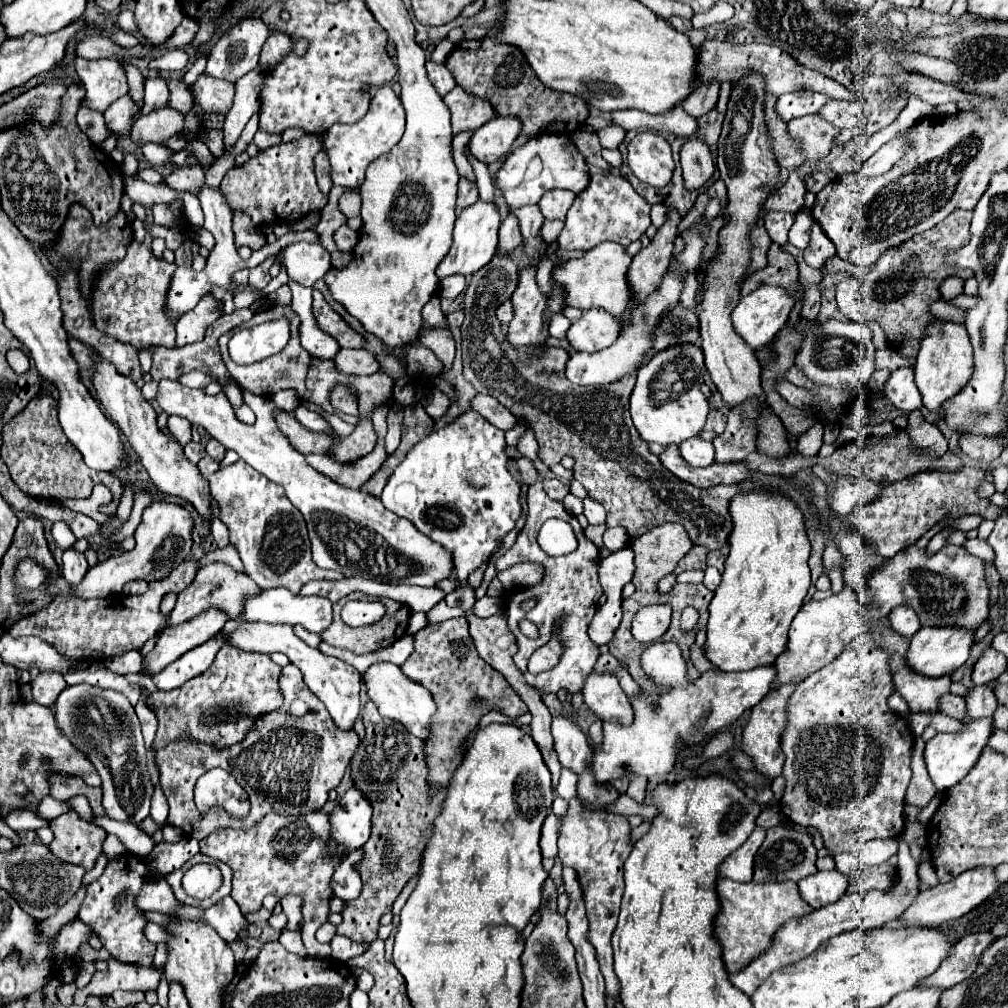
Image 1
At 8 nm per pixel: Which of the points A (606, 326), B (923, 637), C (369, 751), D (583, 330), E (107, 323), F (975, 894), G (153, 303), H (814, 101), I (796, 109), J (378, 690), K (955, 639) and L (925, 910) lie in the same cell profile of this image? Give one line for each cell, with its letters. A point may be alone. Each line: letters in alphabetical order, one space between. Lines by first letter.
A D
B K
C
E G
F L
H I
J

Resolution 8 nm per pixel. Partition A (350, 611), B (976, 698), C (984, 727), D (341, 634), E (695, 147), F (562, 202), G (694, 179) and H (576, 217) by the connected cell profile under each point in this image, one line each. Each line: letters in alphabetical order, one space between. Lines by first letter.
A
B
C
D
E G
F
H

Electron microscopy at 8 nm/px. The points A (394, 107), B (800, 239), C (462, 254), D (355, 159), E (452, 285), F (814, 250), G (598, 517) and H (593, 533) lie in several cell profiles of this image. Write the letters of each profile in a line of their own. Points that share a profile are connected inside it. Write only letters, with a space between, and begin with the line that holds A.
A D
B
C
E
F
G
H

